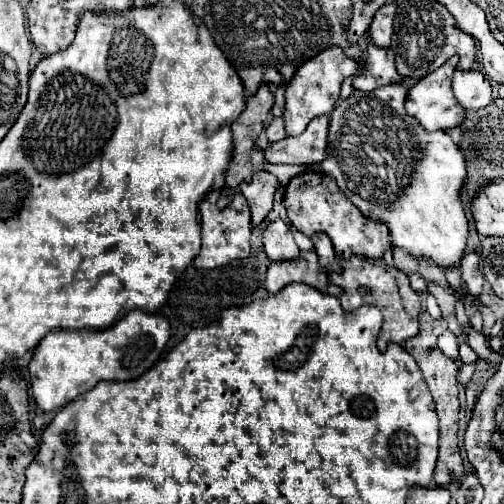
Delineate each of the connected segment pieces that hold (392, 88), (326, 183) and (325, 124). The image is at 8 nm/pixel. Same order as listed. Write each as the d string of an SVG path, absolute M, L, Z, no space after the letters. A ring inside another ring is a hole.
M387 84L387 86L381 86L373 92L369 92L369 98L381 98L381 102L385 102L385 106L389 106L389 110L397 110L397 114L401 114L401 118L405 118L407 92L409 92L407 84Z
M303 172L295 178L285 188L285 200L287 216L291 224L307 234L313 236L315 232L325 232L333 246L337 256L341 258L351 258L351 254L363 254L367 258L383 258L385 250L391 248L391 236L385 226L385 222L375 222L367 216L361 214L361 210L347 200L345 194L339 192L335 178L331 174L321 174L321 172Z
M317 116L309 122L307 130L295 138L283 138L279 142L269 144L265 150L267 162L273 164L319 164L327 154L327 132L329 132L329 116Z

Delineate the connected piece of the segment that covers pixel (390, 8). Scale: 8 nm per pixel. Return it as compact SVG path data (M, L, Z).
M397 2L385 4L377 10L377 14L373 16L371 28L369 28L369 36L373 40L375 46L379 48L387 48L393 36L393 18L395 18L395 10L397 10Z

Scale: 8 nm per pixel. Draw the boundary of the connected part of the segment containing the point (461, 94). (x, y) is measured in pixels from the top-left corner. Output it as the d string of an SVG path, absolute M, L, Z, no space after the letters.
M457 70L453 76L453 92L465 110L479 110L493 102L491 84L483 72Z

